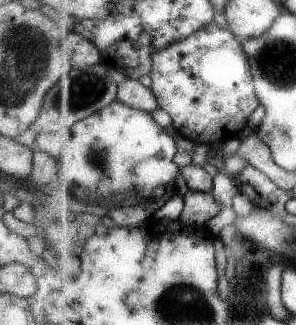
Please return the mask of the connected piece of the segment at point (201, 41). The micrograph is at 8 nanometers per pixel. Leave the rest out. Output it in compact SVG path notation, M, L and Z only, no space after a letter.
M216 23L209 24L205 30L185 40L177 40L169 48L157 52L155 70L151 77L155 96L161 108L172 117L178 132L202 147L211 147L223 138L236 138L241 130L249 126L251 114L262 104L245 45L232 30L228 27L223 29Z

